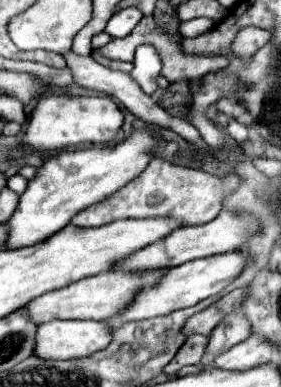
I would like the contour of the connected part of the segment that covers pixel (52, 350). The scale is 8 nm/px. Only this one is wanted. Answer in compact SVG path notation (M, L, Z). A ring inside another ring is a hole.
M49 321L37 331L35 355L43 359L89 357L111 343L113 329L105 321Z

